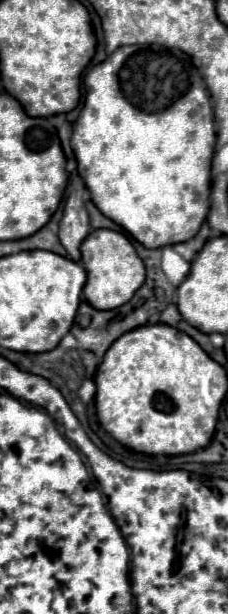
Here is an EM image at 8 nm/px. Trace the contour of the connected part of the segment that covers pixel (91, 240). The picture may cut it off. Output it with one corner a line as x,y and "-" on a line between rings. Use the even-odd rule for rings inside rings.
92,230
82,242
82,266
88,274
88,282
84,286
84,298
96,310
112,310
126,304
134,292
144,284
146,272
144,262
138,258
132,242
126,234
114,230

